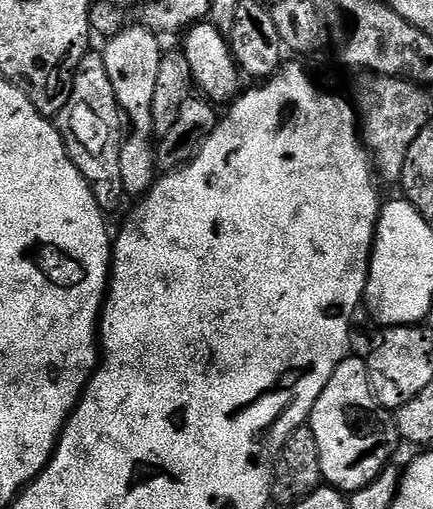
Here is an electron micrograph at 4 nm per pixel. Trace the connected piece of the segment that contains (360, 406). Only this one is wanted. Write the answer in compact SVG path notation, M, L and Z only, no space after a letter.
M348 357L332 373L328 385L324 385L324 393L316 397L316 405L310 410L308 426L316 437L316 449L320 449L320 469L322 478L329 486L338 488L343 493L353 493L364 489L364 485L372 485L380 473L391 466L394 454L398 451L400 436L398 421L391 412L378 404L366 368L365 358Z

